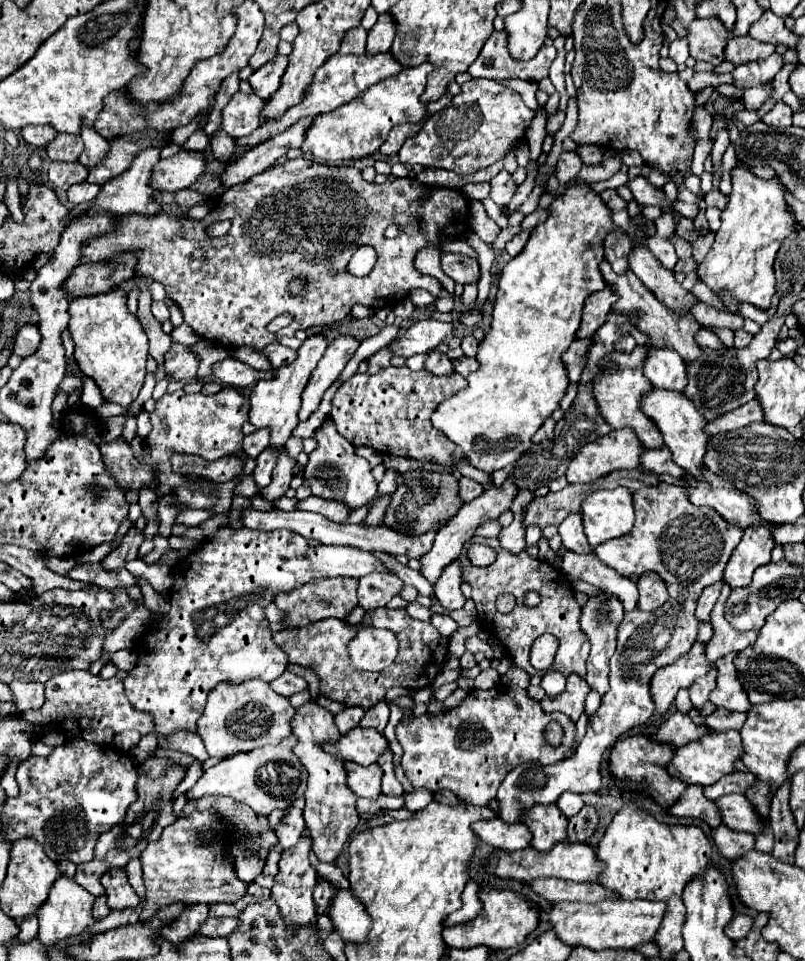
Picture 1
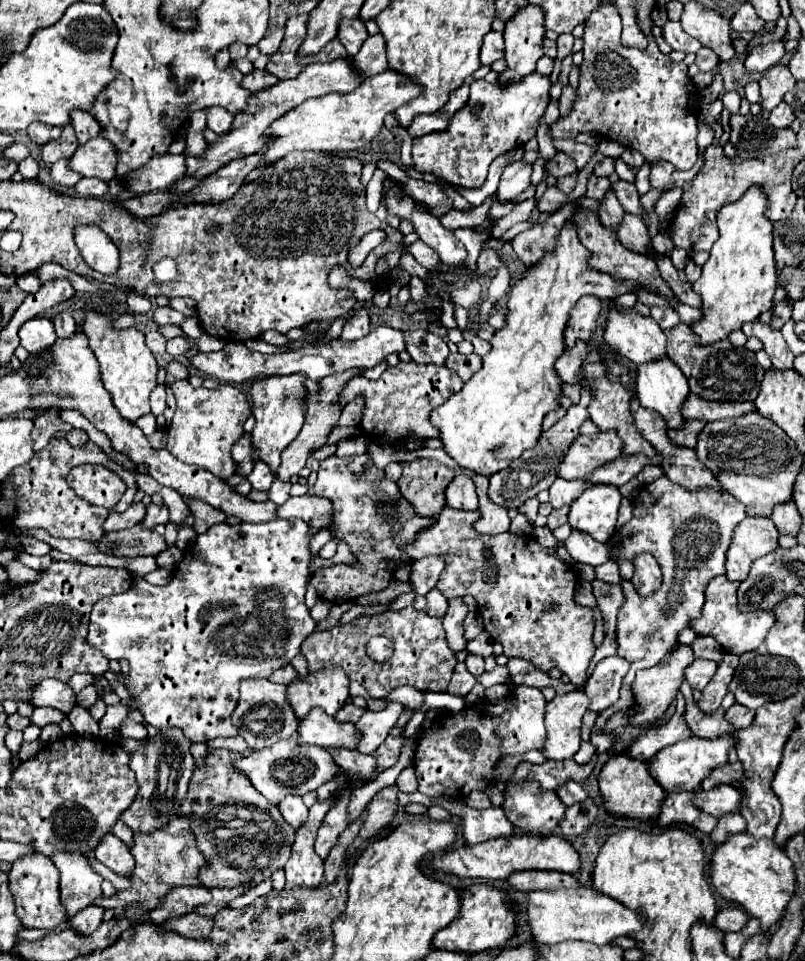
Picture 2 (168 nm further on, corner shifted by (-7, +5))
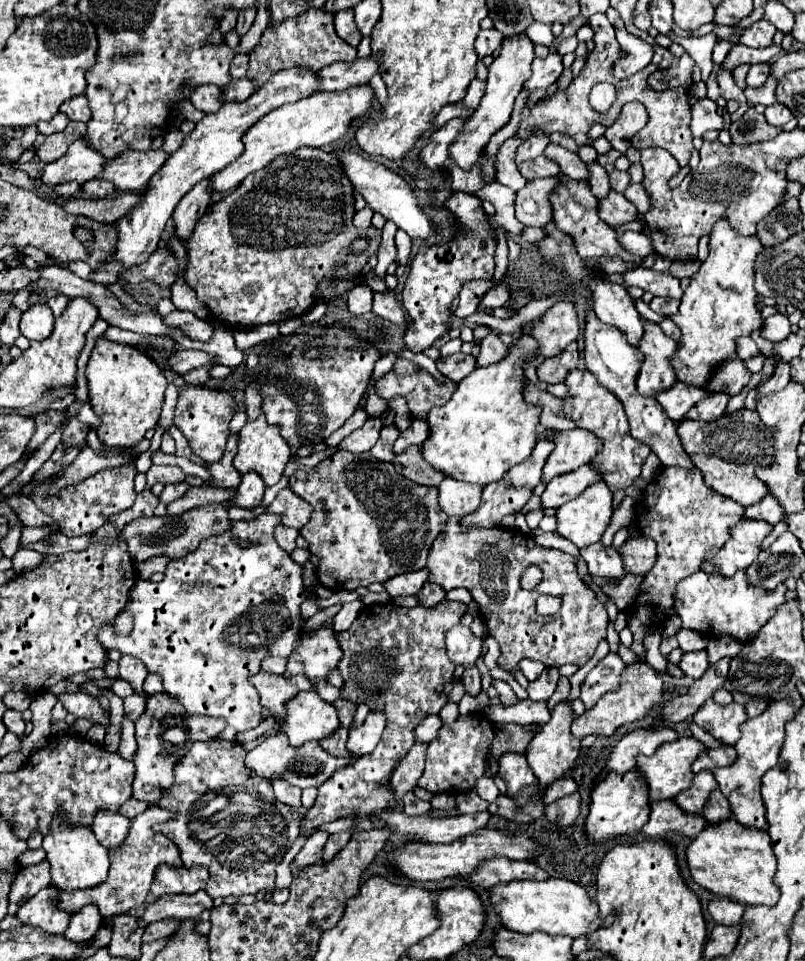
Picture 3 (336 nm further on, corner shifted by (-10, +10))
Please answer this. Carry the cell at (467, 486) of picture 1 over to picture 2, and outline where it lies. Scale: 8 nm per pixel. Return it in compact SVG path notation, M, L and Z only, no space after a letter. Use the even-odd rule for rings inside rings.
M456 474L454 480L444 490L446 506L454 510L476 510L478 508L478 496L472 478L466 474Z

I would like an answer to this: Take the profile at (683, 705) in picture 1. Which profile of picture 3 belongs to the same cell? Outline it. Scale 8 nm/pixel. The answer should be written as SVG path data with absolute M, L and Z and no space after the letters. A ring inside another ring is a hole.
M711 698L699 709L699 713L693 715L693 719L699 727L709 731L715 739L727 745L735 745L737 739L741 737L739 725L747 721L747 715L741 703L732 702L722 706Z

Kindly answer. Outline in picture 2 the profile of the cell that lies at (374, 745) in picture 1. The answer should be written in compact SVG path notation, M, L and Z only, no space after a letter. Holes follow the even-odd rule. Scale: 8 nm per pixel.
M320 708L310 710L306 718L298 724L298 742L304 744L316 744L322 748L330 746L342 746L342 748L356 748L360 734L356 732L354 724L338 722L334 716L324 714Z

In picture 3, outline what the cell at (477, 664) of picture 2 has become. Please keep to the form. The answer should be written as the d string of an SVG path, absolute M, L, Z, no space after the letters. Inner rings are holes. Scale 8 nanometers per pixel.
M477 665L465 669L465 673L463 673L463 683L465 683L465 689L467 689L469 695L477 695L477 693L481 691L481 673L479 673Z

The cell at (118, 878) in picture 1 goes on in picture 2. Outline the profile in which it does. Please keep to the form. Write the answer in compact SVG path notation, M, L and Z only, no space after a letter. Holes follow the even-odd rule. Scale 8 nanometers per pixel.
M112 832L104 834L104 838L100 840L100 844L94 850L96 860L100 860L102 864L106 864L108 868L112 868L116 874L120 876L130 876L132 868L134 868L134 858L130 854L130 848Z

